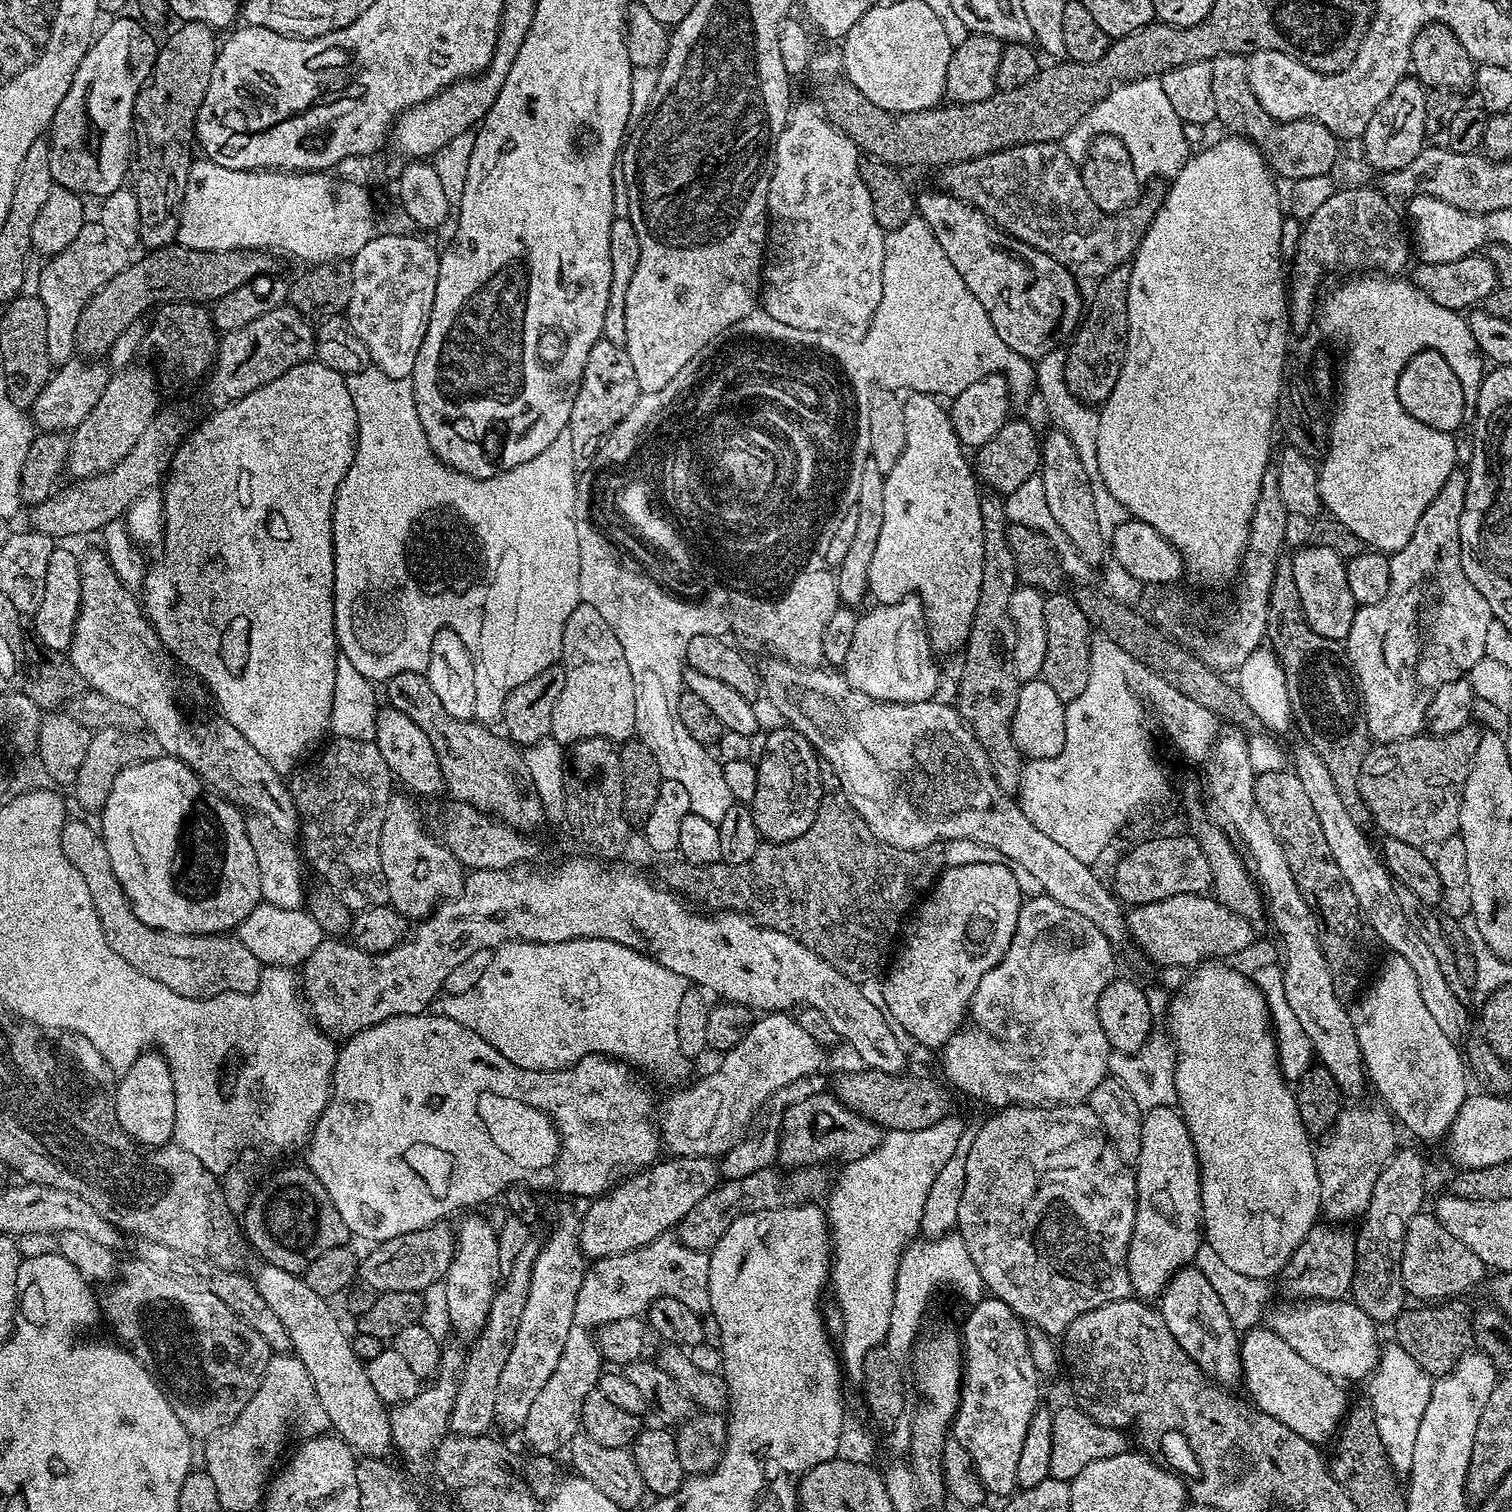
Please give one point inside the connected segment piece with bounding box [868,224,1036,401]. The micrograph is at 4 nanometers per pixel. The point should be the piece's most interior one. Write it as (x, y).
(939, 339)

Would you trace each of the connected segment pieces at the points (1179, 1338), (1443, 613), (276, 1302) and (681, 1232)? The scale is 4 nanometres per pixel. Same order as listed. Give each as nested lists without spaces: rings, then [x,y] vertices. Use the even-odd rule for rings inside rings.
[[[1196,1267],[1180,1268],[1170,1278],[1166,1290],[1160,1295],[1158,1311],[1166,1322],[1166,1330],[1174,1334],[1174,1342],[1190,1354],[1190,1358],[1208,1375],[1210,1380],[1221,1386],[1239,1385],[1242,1380],[1240,1371],[1240,1341],[1238,1331],[1232,1325],[1230,1314],[1216,1289],[1210,1286],[1204,1274]]]
[[[1464,470],[1454,471],[1450,474],[1450,478],[1446,478],[1442,490],[1438,490],[1434,502],[1426,506],[1422,518],[1418,518],[1418,526],[1414,526],[1414,534],[1410,534],[1410,542],[1406,542],[1402,550],[1391,553],[1390,590],[1386,590],[1386,598],[1382,598],[1382,602],[1357,607],[1354,614],[1353,626],[1350,627],[1349,636],[1346,639],[1346,655],[1353,677],[1358,681],[1358,688],[1362,693],[1362,707],[1364,715],[1368,718],[1368,735],[1376,744],[1389,744],[1395,740],[1408,740],[1412,736],[1421,735],[1428,719],[1428,707],[1436,691],[1443,684],[1467,677],[1474,664],[1486,656],[1484,647],[1488,644],[1488,631],[1491,630],[1492,624],[1494,625],[1494,617],[1486,598],[1482,598],[1482,594],[1478,594],[1470,578],[1466,578],[1466,570],[1462,570],[1462,558],[1460,557],[1460,519],[1467,500],[1468,473]]]
[[[261,1263],[259,1267],[256,1276],[254,1275],[254,1283],[258,1294],[262,1294],[262,1298],[266,1298],[266,1306],[270,1306],[270,1310],[274,1310],[274,1314],[278,1314],[278,1322],[282,1322],[282,1326],[286,1326],[286,1334],[292,1343],[291,1351],[309,1371],[318,1401],[322,1402],[322,1407],[326,1410],[331,1431],[341,1440],[346,1441],[361,1457],[387,1457],[389,1455],[387,1452],[393,1451],[394,1448],[392,1427],[388,1421],[389,1409],[378,1398],[378,1394],[374,1394],[374,1386],[370,1386],[365,1361],[360,1360],[358,1354],[354,1354],[349,1333],[344,1333],[339,1318],[332,1313],[330,1306],[332,1304],[310,1290],[306,1282],[297,1273],[287,1272],[273,1264]]]
[[[796,1166],[791,1170],[777,1170],[775,1167],[763,1168],[746,1178],[724,1180],[716,1185],[716,1189],[678,1225],[678,1235],[682,1243],[700,1252],[708,1252],[730,1230],[730,1226],[738,1218],[755,1212],[779,1212],[786,1208],[796,1208],[799,1204],[820,1202],[829,1195],[830,1180],[817,1166]]]

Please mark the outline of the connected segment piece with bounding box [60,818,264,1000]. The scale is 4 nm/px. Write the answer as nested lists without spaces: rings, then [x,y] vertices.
[[[65,819],[64,829],[60,832],[60,845],[68,861],[75,866],[78,874],[82,874],[86,890],[90,890],[106,942],[114,954],[126,958],[134,970],[142,970],[142,974],[162,982],[162,986],[175,988],[183,997],[199,1000],[222,993],[251,995],[260,984],[264,966],[254,954],[250,954],[245,944],[237,943],[232,938],[174,935],[143,924],[124,897],[122,886],[110,866],[110,854],[106,854],[104,837],[93,825],[91,828],[84,820]]]

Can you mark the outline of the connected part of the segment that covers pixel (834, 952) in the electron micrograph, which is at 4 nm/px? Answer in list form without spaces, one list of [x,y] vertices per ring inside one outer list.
[[[841,807],[837,812],[818,810],[806,834],[781,844],[761,843],[754,858],[746,862],[668,864],[661,870],[659,879],[663,887],[672,889],[693,905],[709,904],[712,907],[709,909],[712,910],[741,913],[764,928],[773,928],[802,942],[802,946],[814,950],[814,954],[818,954],[823,960],[830,962],[830,966],[846,974],[846,978],[857,982],[872,980],[876,975],[879,977],[889,963],[888,956],[893,947],[888,945],[888,940],[897,943],[902,921],[905,919],[903,916],[913,909],[908,900],[915,905],[921,899],[922,893],[933,887],[938,872],[924,861],[923,851],[902,851],[876,839],[873,832],[864,832],[866,822],[860,824],[863,819],[860,817],[856,820],[858,815],[853,808],[846,812],[842,811]]]

